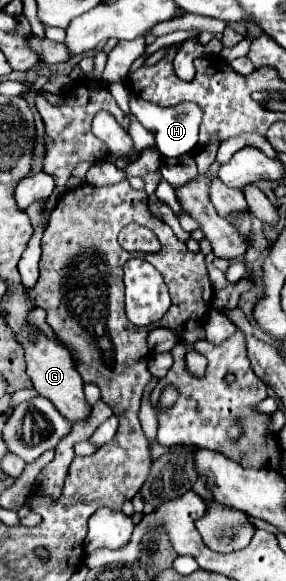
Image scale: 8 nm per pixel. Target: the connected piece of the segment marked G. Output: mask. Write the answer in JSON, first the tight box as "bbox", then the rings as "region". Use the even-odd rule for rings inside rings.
{"bbox":[17,331,91,423],"region":[[[37,331],[37,343],[27,343],[25,335],[17,337],[19,343],[23,343],[25,347],[25,359],[27,359],[27,375],[33,381],[35,391],[49,399],[57,411],[71,423],[79,423],[79,421],[87,421],[91,415],[91,405],[85,399],[83,393],[83,379],[71,359],[71,353],[65,347],[59,347],[55,341],[47,339],[41,331]]]}

